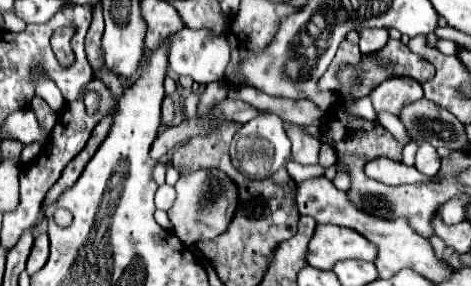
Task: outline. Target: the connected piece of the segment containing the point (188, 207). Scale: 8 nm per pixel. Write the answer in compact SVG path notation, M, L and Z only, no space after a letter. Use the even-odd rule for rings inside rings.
M200 169L186 173L176 183L176 201L168 209L168 217L174 225L174 233L182 243L198 243L202 239L214 239L224 233L238 209L238 189L234 181L220 169Z

